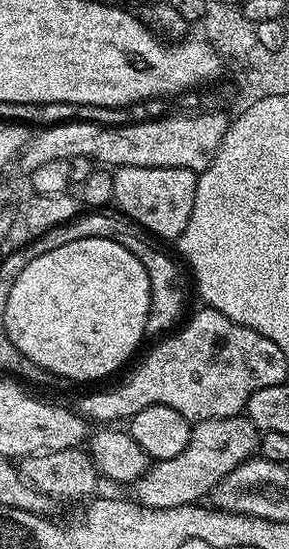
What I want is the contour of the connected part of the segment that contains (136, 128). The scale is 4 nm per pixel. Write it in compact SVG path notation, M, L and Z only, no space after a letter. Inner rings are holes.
M186 113L183 117L158 117L155 121L117 127L99 125L97 120L63 121L39 128L35 132L38 134L27 140L20 165L32 171L40 163L52 163L52 159L73 162L74 157L91 157L102 167L184 167L196 174L203 173L216 159L216 151L220 151L220 143L230 130L230 121L223 113Z

